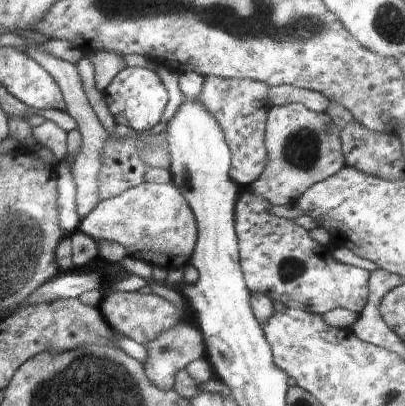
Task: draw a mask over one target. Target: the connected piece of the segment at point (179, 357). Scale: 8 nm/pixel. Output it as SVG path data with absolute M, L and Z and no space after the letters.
M177 321L173 328L165 329L163 333L159 333L155 339L147 341L144 344L147 353L147 359L142 364L145 375L149 381L159 387L161 390L173 390L175 385L175 375L177 371L185 369L189 363L197 361L197 359L207 358L206 344L202 341L202 333L200 329L192 326L190 323Z

